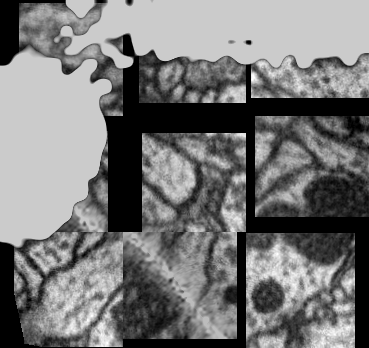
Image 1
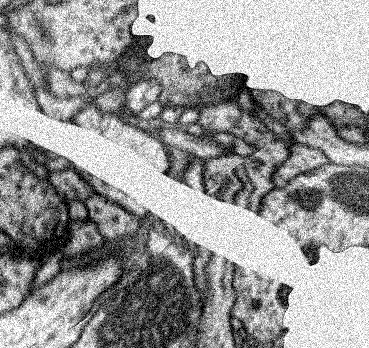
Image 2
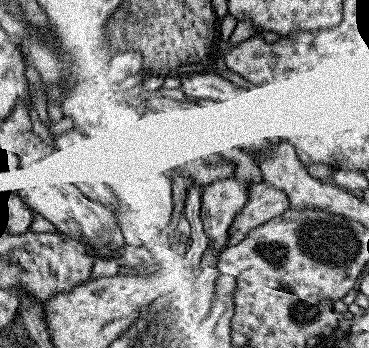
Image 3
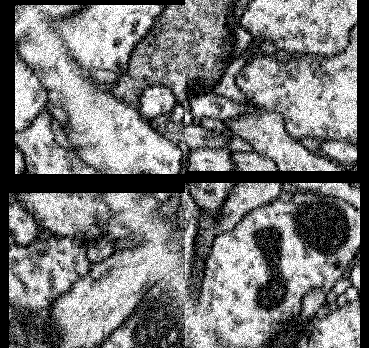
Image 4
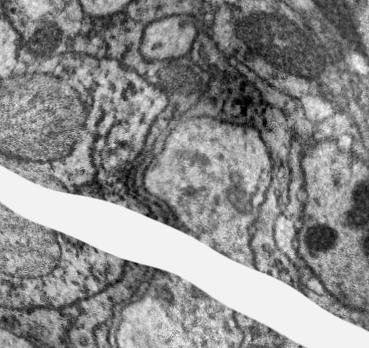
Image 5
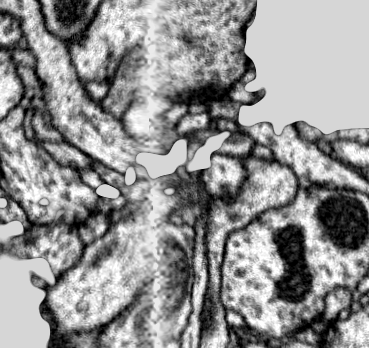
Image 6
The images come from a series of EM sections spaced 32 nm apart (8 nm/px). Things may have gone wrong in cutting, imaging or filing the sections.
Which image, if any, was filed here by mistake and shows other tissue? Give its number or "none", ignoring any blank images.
5

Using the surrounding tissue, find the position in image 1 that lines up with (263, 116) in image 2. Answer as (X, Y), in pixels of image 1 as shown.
(268, 85)

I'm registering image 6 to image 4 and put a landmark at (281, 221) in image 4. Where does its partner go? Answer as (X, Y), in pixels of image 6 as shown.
(300, 218)

